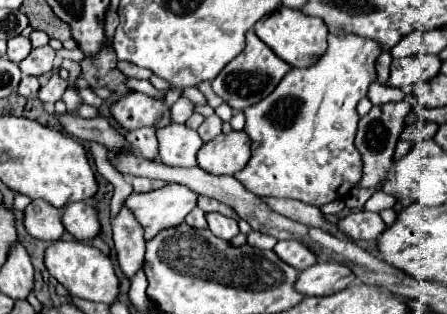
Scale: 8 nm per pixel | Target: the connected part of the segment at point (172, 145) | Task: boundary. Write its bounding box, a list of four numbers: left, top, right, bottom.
[157,124,203,166]

